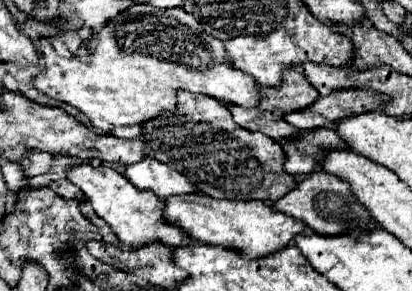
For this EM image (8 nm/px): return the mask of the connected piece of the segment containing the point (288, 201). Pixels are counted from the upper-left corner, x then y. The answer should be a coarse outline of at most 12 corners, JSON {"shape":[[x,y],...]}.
{"shape":[[304,176],[272,208],[322,236],[380,228],[350,184]]}

